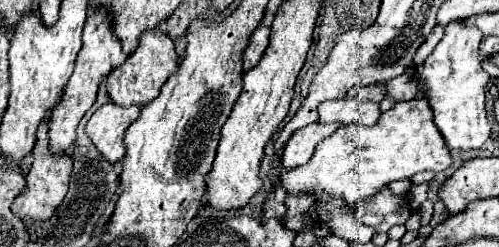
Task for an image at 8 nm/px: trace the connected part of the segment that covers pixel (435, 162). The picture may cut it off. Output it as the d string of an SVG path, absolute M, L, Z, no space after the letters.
M422 96L408 102L396 102L394 108L382 112L372 128L360 124L338 128L338 132L316 146L314 158L308 164L284 172L280 182L286 186L288 194L312 192L314 198L324 200L336 196L354 206L358 200L374 196L382 186L394 180L408 180L424 170L442 172L450 164L450 150L432 120L428 100Z

